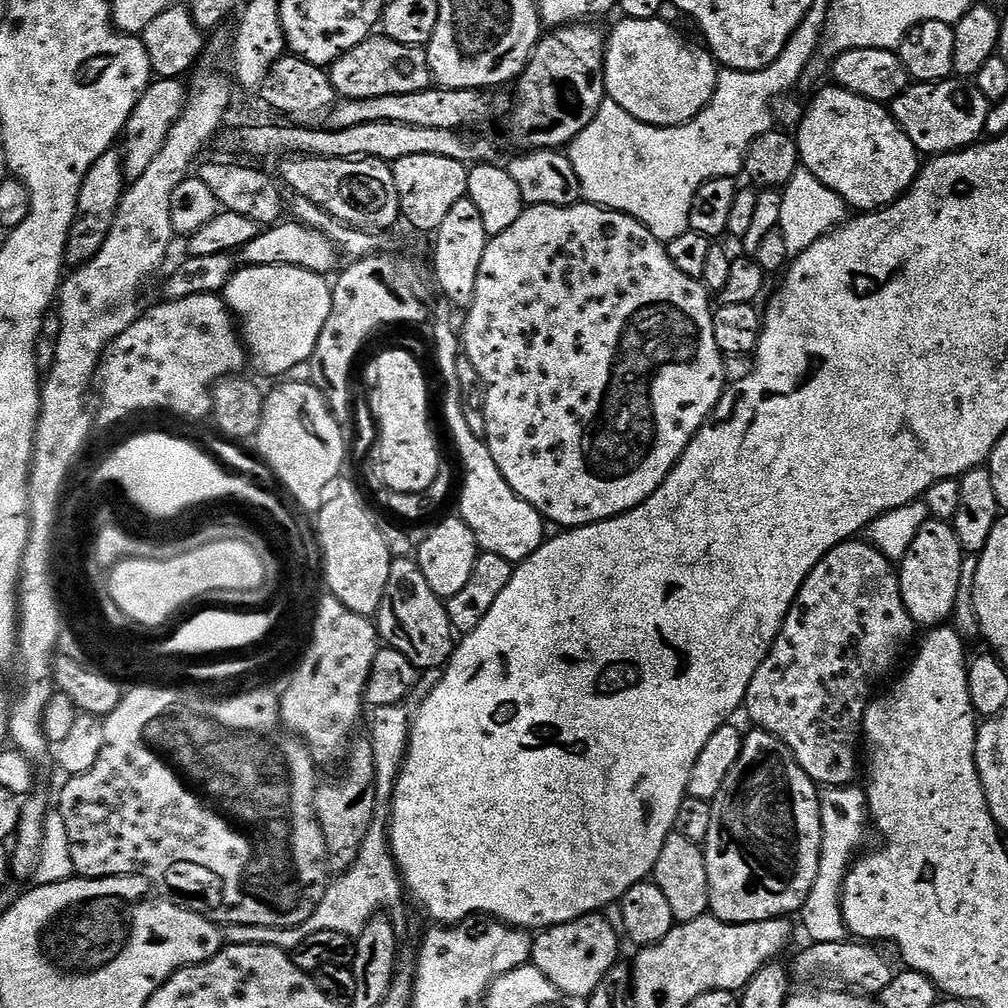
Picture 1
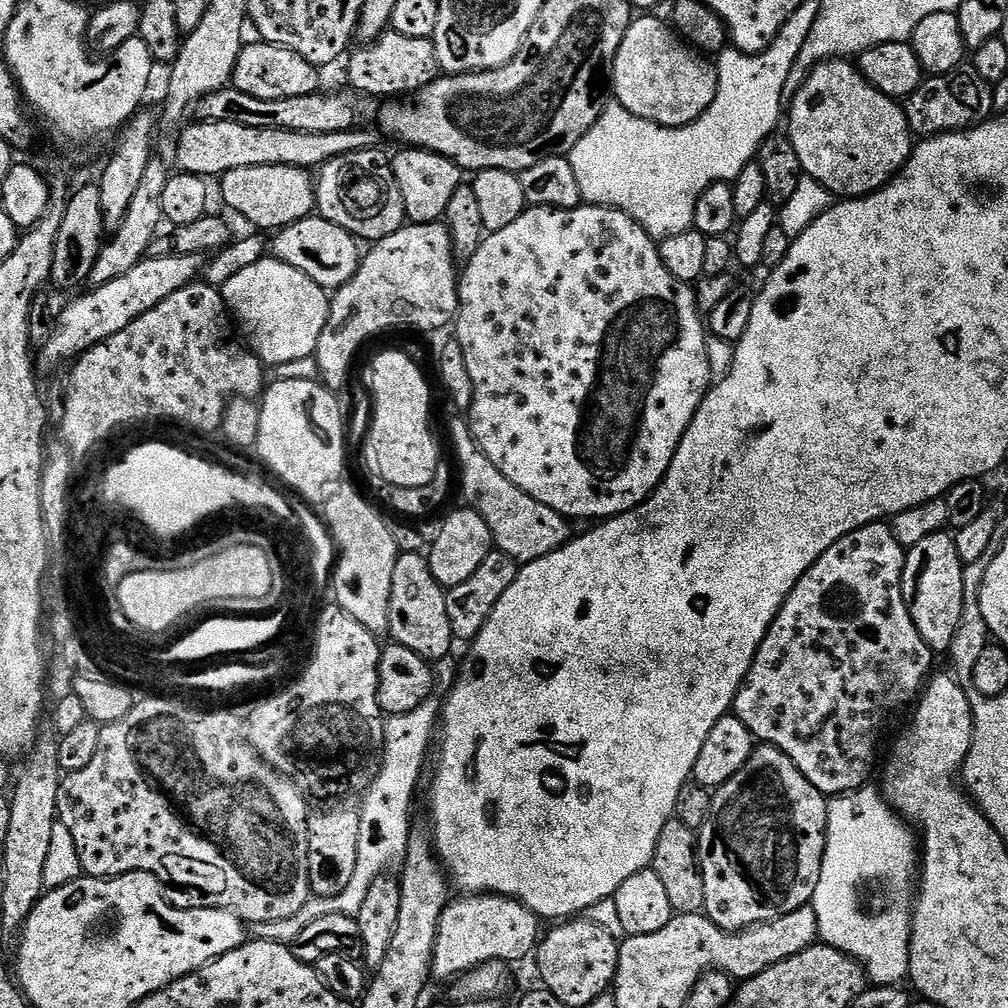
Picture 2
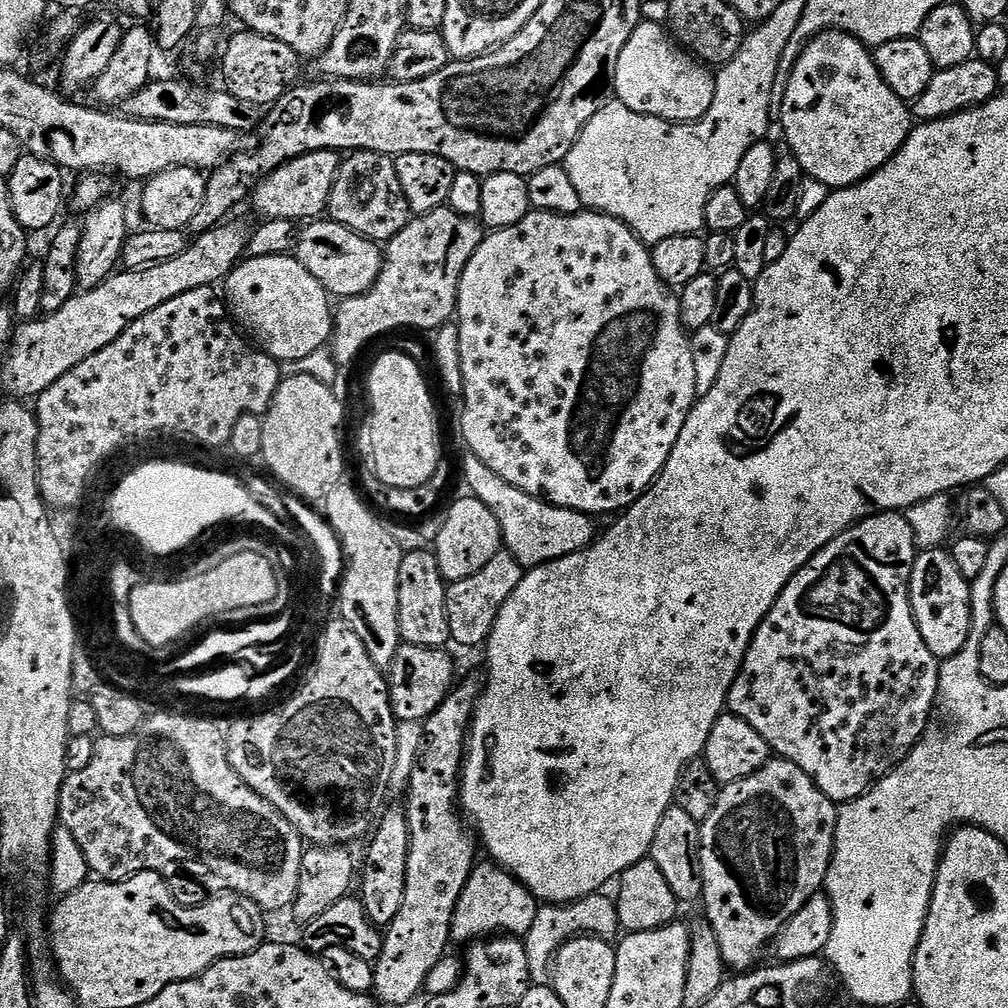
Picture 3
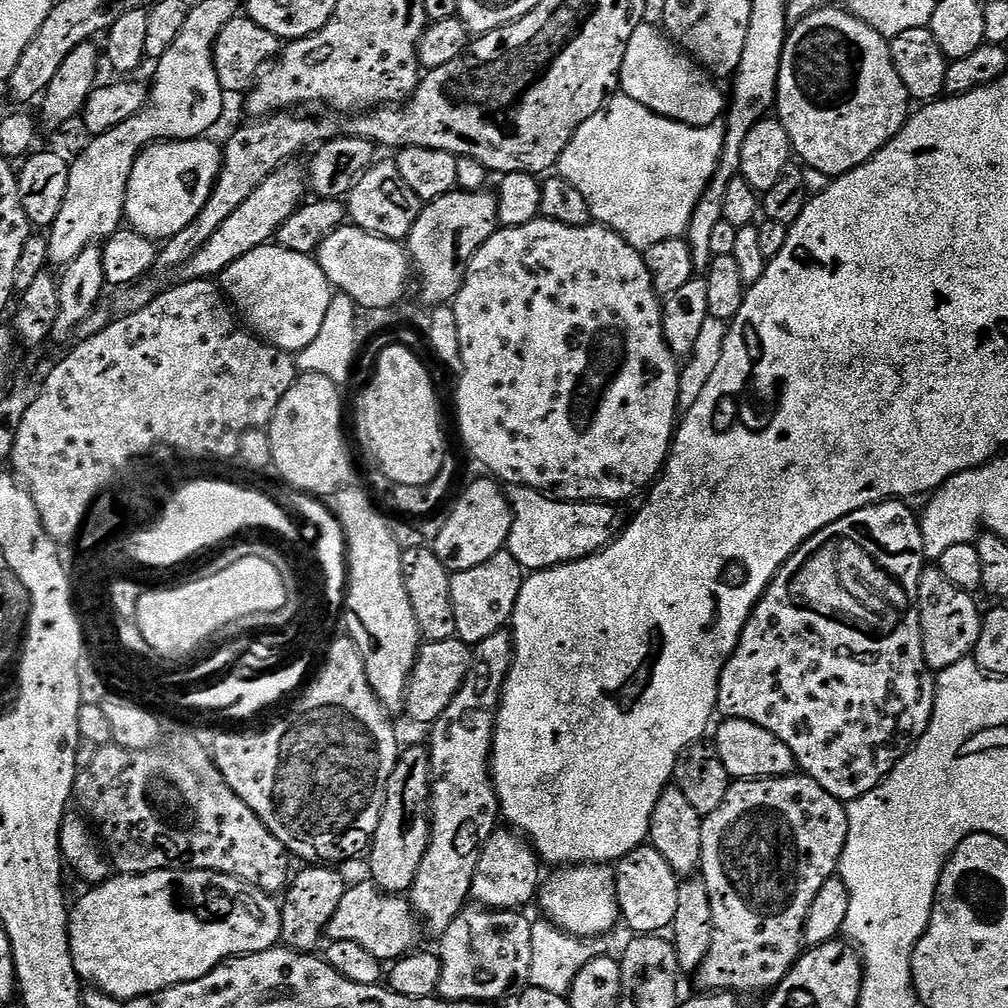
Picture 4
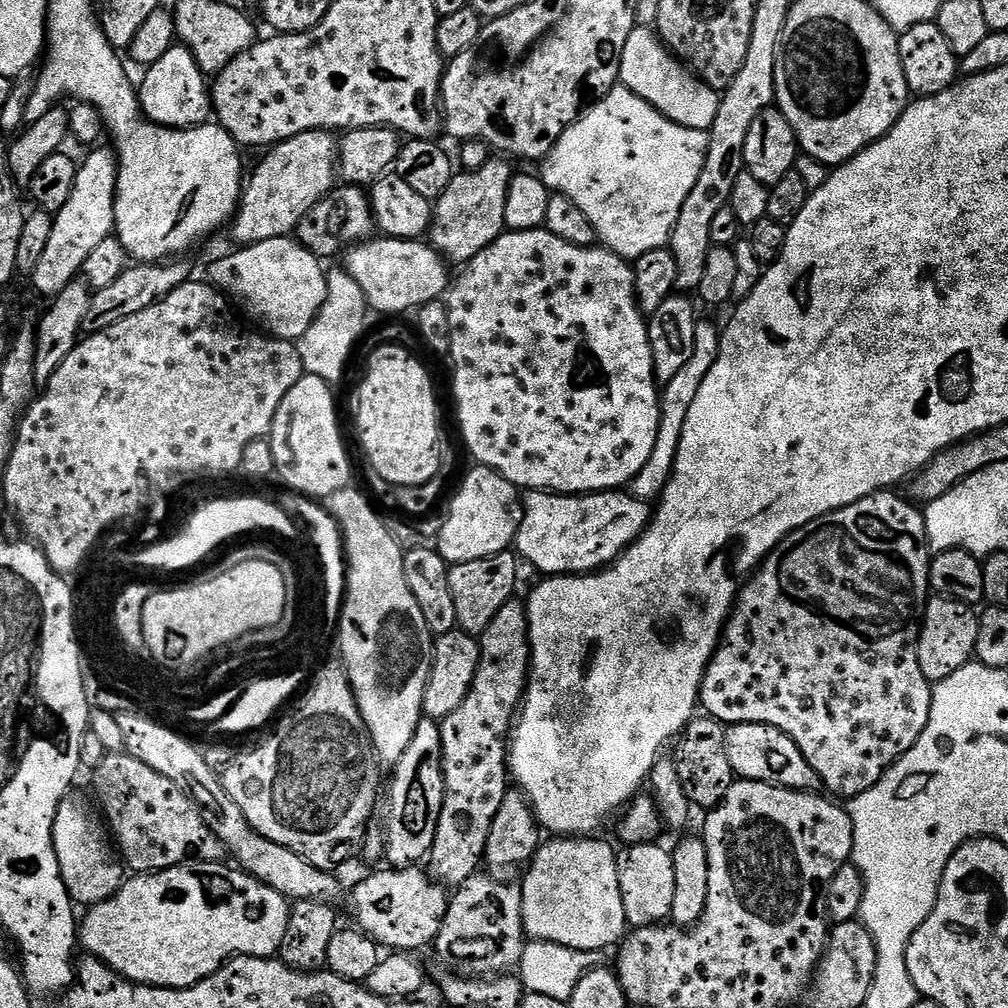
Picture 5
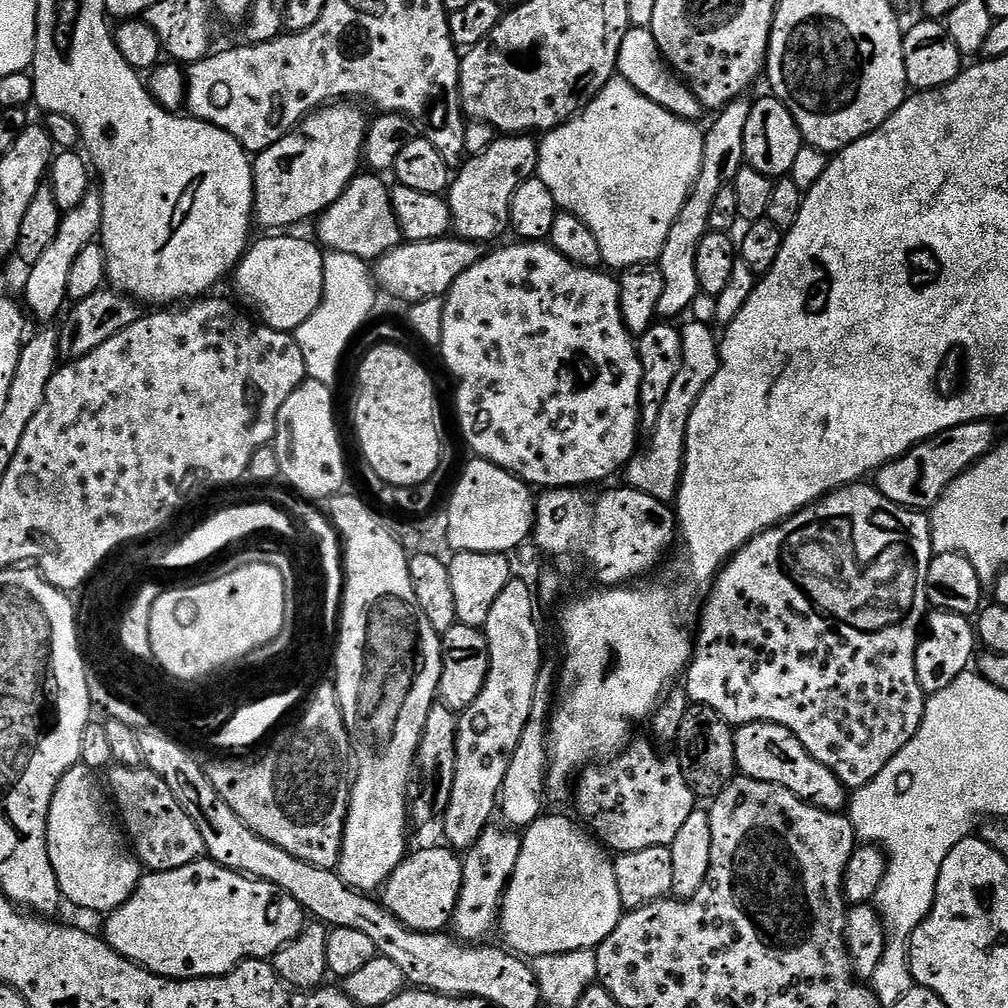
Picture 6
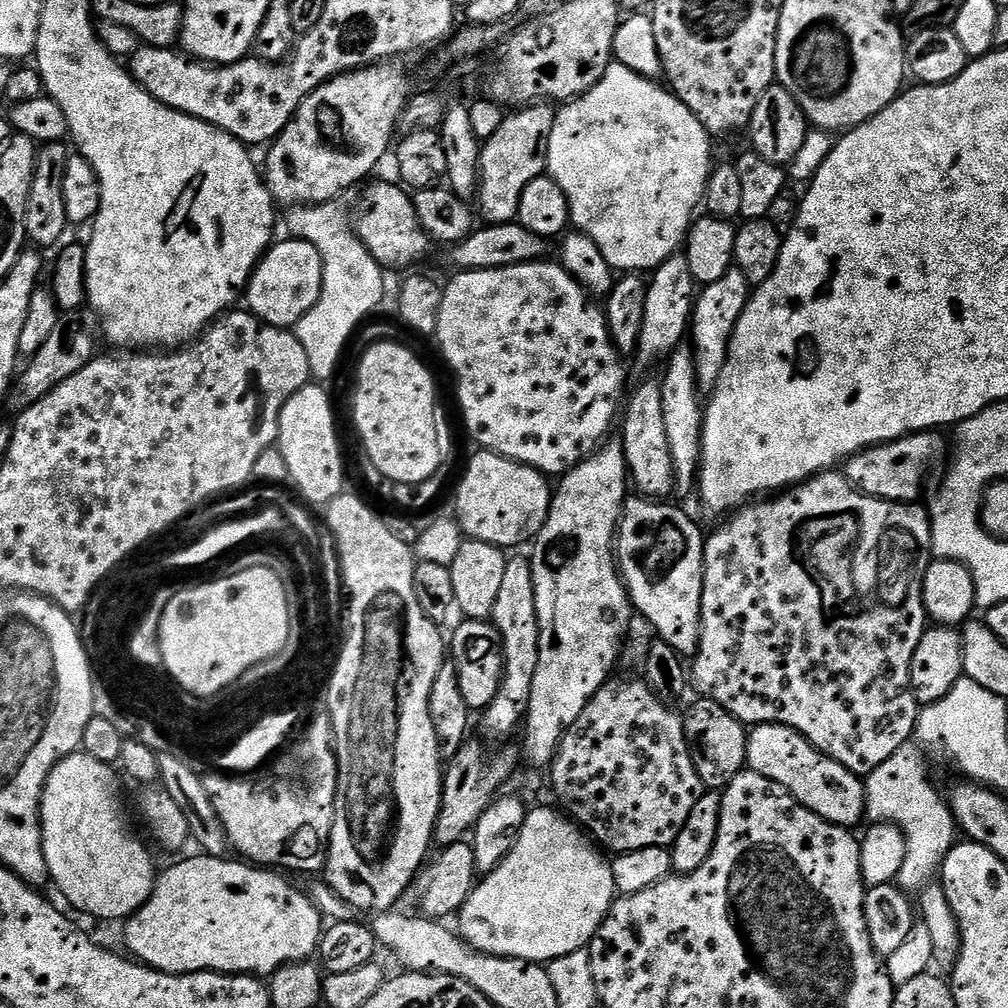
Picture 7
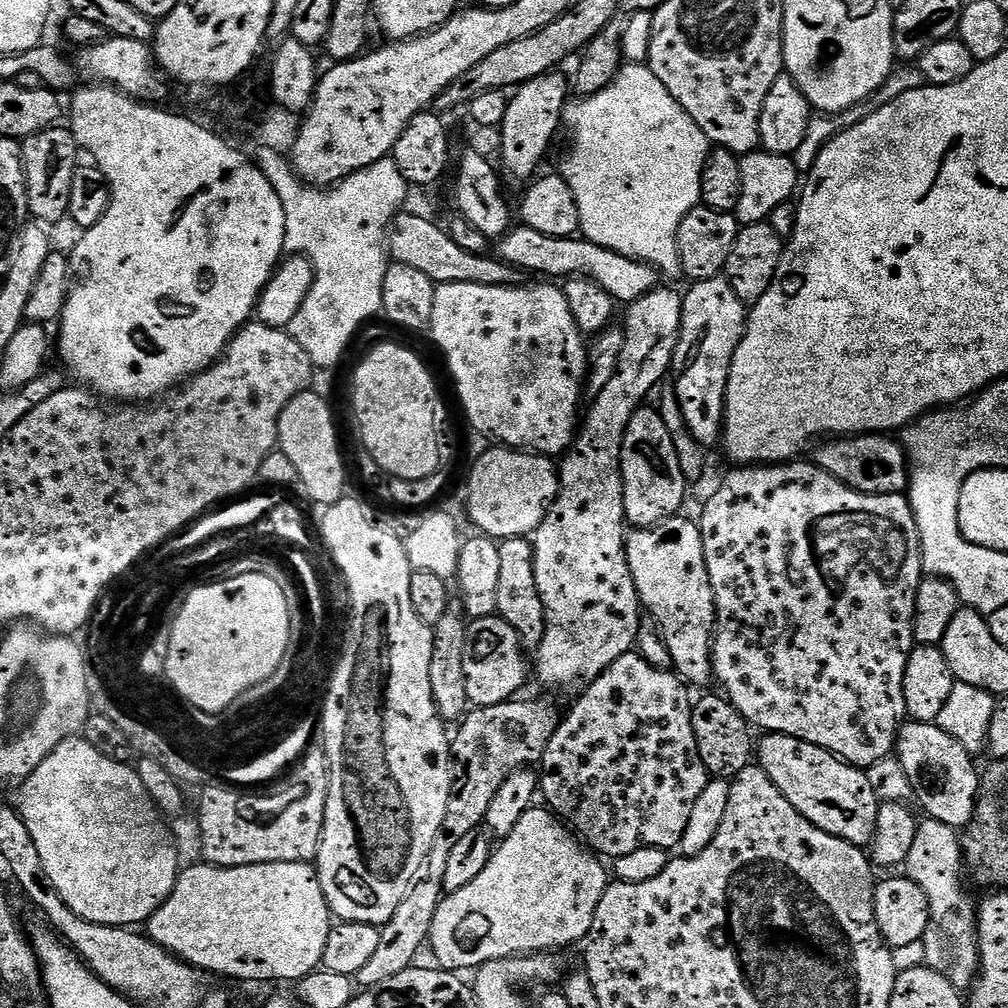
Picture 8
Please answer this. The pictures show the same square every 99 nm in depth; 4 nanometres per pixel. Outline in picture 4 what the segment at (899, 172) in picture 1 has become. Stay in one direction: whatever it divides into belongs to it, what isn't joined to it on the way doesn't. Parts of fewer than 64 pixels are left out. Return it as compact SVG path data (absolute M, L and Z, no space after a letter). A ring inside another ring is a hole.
M819 8L791 25L778 70L774 112L790 138L793 153L824 178L841 176L874 158L908 121L908 104L906 86L902 86L898 70L894 70L889 37L878 34L878 30L866 26L844 8Z

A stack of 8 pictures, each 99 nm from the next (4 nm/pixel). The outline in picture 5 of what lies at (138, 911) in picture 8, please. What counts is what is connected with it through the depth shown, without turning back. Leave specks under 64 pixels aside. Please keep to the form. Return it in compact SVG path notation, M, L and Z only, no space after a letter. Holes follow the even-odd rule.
M75 794L65 796L58 806L58 814L54 818L52 831L62 882L67 886L73 901L77 905L84 904L83 906L100 904L106 898L110 898L126 879L125 865L97 809L91 803L89 804L84 800L79 800Z

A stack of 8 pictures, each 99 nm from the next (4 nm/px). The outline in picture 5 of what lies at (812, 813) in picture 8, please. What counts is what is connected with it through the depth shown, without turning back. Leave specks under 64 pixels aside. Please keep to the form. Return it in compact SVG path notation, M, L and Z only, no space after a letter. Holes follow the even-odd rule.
M734 724L726 731L726 754L730 754L730 766L741 780L766 782L779 788L793 788L810 792L821 787L814 766L806 762L802 750L782 730L765 724Z

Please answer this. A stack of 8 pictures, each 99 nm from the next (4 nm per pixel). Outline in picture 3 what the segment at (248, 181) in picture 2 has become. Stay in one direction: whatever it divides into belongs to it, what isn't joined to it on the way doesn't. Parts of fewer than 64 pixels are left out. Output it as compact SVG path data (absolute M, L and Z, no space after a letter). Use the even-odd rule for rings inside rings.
M318 150L294 158L256 185L256 190L250 197L251 203L256 203L261 217L269 220L286 218L293 222L311 222L323 217L328 211L330 190L334 186L341 163L341 153L331 150Z

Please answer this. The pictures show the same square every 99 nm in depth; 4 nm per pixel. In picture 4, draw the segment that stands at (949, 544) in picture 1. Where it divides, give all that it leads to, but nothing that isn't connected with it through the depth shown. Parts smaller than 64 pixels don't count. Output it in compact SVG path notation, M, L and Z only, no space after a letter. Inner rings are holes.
M939 566L925 567L918 582L918 606L920 607L920 625L922 626L922 650L929 668L933 673L939 674L958 662L969 659L976 651L978 634L982 630L982 608L976 605L977 597L966 590L958 590L942 574Z

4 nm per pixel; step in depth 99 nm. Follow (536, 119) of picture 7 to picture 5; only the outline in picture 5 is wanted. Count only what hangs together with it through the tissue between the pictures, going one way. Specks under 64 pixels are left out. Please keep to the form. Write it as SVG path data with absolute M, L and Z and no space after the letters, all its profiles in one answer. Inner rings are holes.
M493 158L473 172L457 171L450 186L446 186L444 193L434 201L430 243L449 265L468 264L479 252L486 250L486 246L504 235L506 194L510 194L514 175L514 169L507 163L511 164L507 159Z

